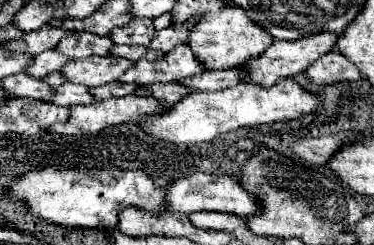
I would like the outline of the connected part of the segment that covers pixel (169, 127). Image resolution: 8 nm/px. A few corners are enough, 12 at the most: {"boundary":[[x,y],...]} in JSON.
{"boundary":[[291,78],[191,92],[139,120],[155,140],[201,144],[295,120],[317,96]]}

